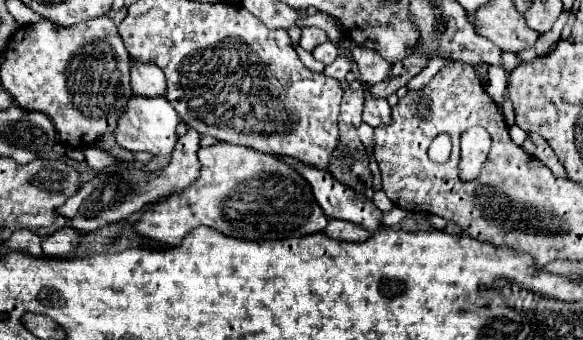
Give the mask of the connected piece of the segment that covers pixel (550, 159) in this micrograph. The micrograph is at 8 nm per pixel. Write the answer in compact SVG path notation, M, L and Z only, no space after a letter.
M532 133L530 135L530 139L532 139L532 143L536 145L536 151L534 151L534 155L538 157L538 161L542 161L556 177L566 177L566 173L564 173L564 167L560 165L560 161L556 161L556 155L552 153L552 149L550 149L550 145L540 137L540 135L536 135L536 133Z

